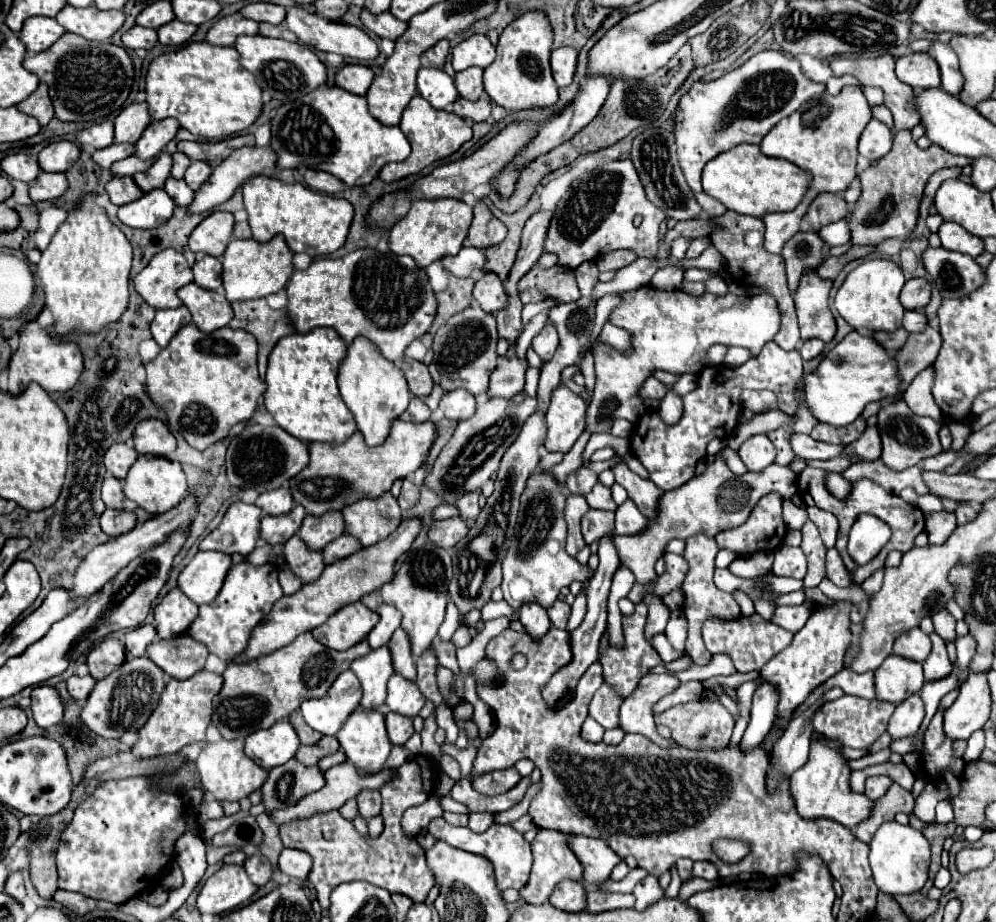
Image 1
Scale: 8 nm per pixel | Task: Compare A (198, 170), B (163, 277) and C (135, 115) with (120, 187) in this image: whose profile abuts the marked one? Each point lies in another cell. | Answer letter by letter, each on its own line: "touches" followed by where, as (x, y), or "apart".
A: apart
B: apart
C: apart

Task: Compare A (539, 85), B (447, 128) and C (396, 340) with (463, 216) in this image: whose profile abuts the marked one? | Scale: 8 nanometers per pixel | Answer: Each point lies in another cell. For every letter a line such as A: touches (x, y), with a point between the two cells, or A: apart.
A: apart
B: apart
C: touches (408, 255)

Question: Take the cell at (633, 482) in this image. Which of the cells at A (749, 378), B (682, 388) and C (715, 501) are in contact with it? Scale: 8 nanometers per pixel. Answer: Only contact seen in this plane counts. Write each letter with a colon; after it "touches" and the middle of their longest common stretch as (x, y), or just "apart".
A: touches (656, 485)
B: apart
C: touches (655, 506)

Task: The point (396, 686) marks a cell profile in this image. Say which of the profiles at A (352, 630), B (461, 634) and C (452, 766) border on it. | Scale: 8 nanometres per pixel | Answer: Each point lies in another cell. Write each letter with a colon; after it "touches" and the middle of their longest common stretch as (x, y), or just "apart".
A: apart
B: apart
C: apart

